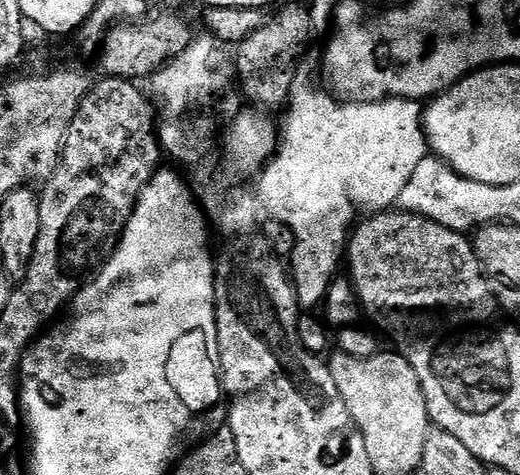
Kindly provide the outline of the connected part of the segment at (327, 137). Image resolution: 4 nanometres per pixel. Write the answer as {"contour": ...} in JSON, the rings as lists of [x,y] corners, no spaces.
{"contour":[[[306,70],[295,73],[291,99],[285,108],[287,121],[281,124],[279,146],[268,160],[267,167],[257,176],[258,203],[265,212],[267,207],[269,215],[288,224],[295,235],[289,272],[293,277],[295,295],[299,297],[299,307],[303,310],[315,310],[311,308],[318,304],[320,307],[326,301],[327,290],[338,273],[335,271],[339,264],[341,268],[344,263],[347,242],[357,220],[355,204],[371,208],[367,210],[387,210],[398,205],[401,190],[405,190],[409,178],[413,178],[413,170],[417,170],[417,166],[421,166],[421,162],[429,155],[427,136],[423,133],[425,108],[420,101],[388,98],[344,102],[330,91],[327,92],[315,89],[315,80]]]}

